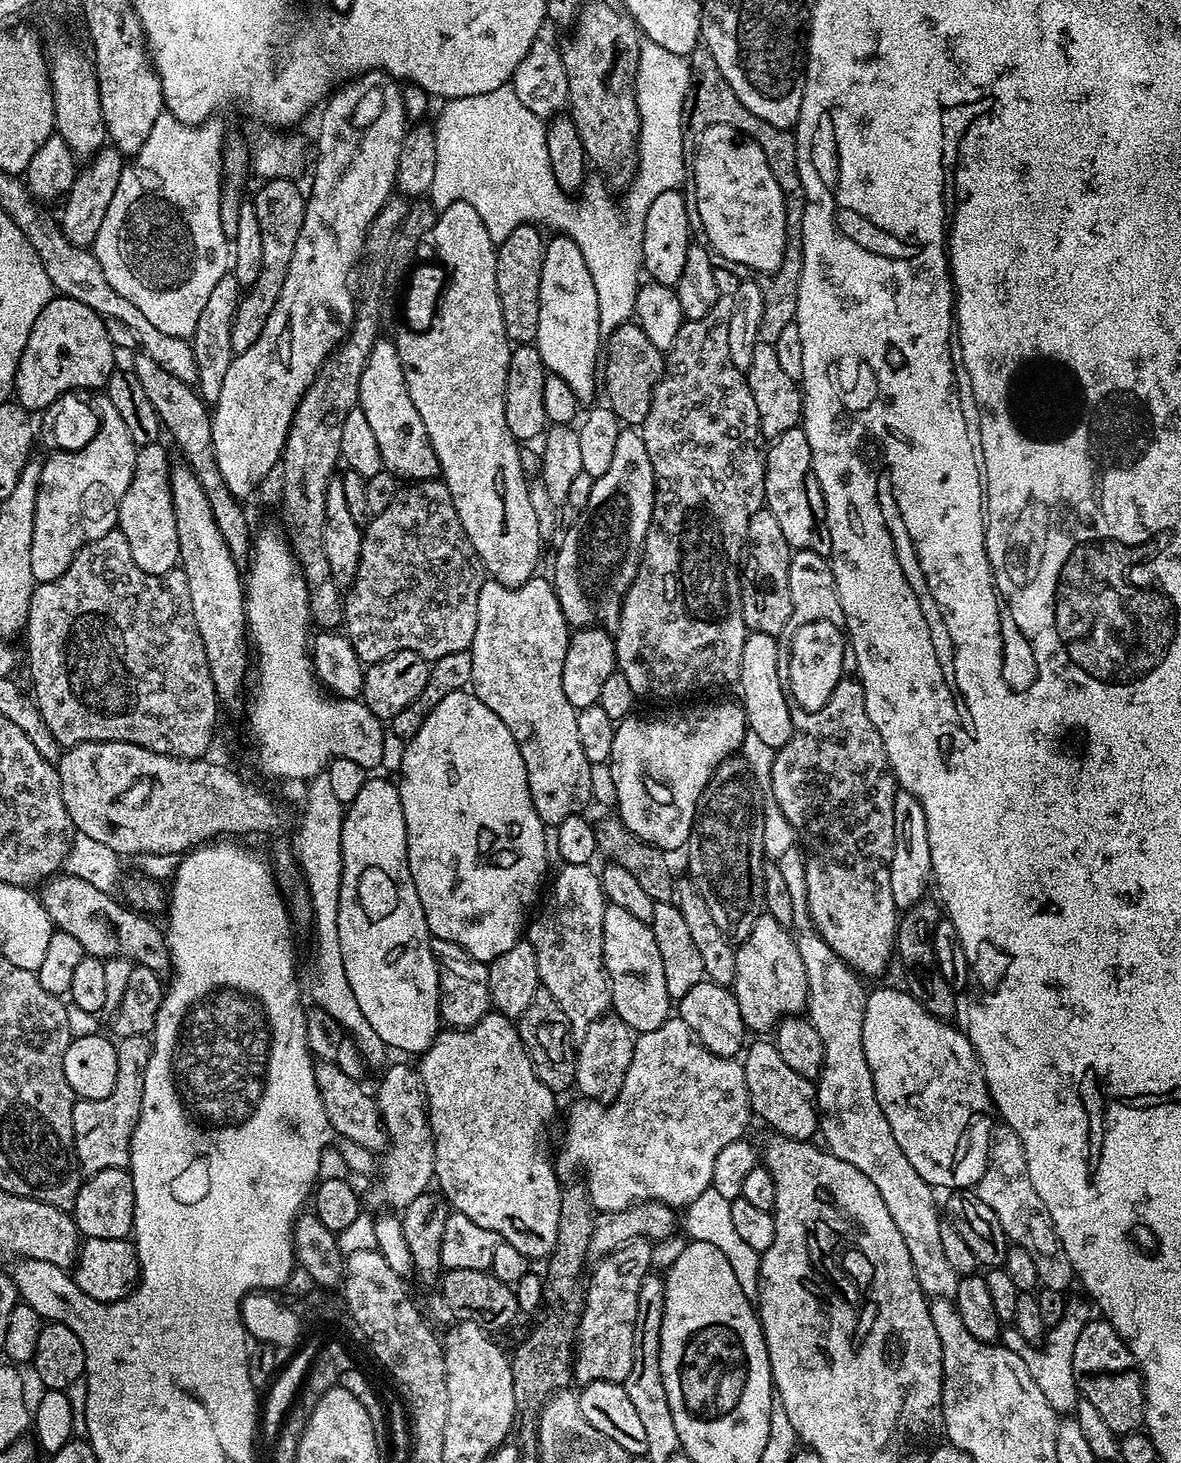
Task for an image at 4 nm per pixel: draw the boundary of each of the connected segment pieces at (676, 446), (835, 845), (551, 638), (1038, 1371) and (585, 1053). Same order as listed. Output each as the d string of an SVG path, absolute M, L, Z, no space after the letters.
M717 266L714 278L718 286L718 298L710 310L697 320L685 320L681 324L674 342L666 350L664 372L656 388L652 391L650 414L646 414L644 423L639 429L640 437L646 442L646 454L650 454L650 466L654 466L656 493L654 494L654 510L652 521L646 534L644 553L640 556L640 568L636 572L634 582L624 595L620 611L620 627L615 633L616 667L630 682L630 690L638 698L644 696L684 696L687 692L700 692L703 688L712 688L715 684L735 685L740 678L742 666L742 646L749 629L744 621L744 608L740 605L740 577L742 575L742 553L748 539L748 526L752 515L759 508L765 507L764 502L764 457L766 441L760 432L758 422L758 406L754 406L754 394L750 394L745 373L730 358L730 314L734 310L734 298L738 294L741 282L739 275L732 273L728 266Z
M868 728L868 736L864 740L840 740L840 744L787 744L777 751L774 758L772 771L772 789L774 798L786 814L786 822L796 832L799 843L806 853L806 902L808 903L811 927L824 939L826 946L838 954L853 972L861 977L880 976L888 968L888 963L893 963L896 951L896 925L898 923L898 909L894 906L894 894L890 894L890 862L894 858L894 798L898 791L895 776L888 767L886 750L882 746L882 738L878 730Z
M491 578L485 579L478 594L478 626L472 639L472 683L471 691L514 734L514 742L522 754L526 766L526 778L530 786L530 798L538 818L546 826L555 826L566 818L581 815L587 804L593 803L590 786L592 764L582 754L578 739L578 709L570 706L566 693L562 691L562 662L566 662L566 650L570 625L562 614L562 606L556 590L547 579L533 578L525 584L511 588Z
M1073 1298L1068 1300L1066 1310L1063 1311L1062 1319L1054 1325L1051 1325L1042 1341L1043 1350L1040 1347L1032 1345L1029 1341L1022 1338L1014 1326L1006 1326L1001 1329L1000 1342L1004 1348L1013 1350L1024 1362L1027 1369L1030 1370L1031 1377L1037 1383L1038 1388L1042 1390L1050 1406L1058 1414L1068 1414L1075 1411L1076 1404L1079 1400L1079 1392L1074 1382L1073 1358L1075 1343L1082 1334L1082 1330L1088 1325L1092 1318L1090 1313L1091 1307L1083 1298Z
M605 1014L600 1016L579 1037L576 1051L576 1083L575 1091L580 1091L579 1095L586 1100L597 1100L599 1104L610 1104L618 1098L622 1090L622 1082L626 1082L626 1070L630 1070L630 1058L634 1058L634 1046L636 1045L634 1033L615 1014Z

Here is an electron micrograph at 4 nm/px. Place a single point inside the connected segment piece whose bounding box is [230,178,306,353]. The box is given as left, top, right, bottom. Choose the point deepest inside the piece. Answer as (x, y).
(279, 205)

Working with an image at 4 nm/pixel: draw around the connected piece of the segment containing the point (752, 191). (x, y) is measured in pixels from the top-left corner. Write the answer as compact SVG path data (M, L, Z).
M712 125L702 133L696 144L692 177L692 191L697 200L698 214L704 223L705 234L709 238L709 247L731 265L740 264L764 272L763 274L775 272L785 254L785 196L774 179L762 148L730 125Z

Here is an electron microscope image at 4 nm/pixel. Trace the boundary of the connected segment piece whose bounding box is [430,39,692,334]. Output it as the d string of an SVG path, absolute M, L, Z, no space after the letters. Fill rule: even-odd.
M645 39L640 46L638 54L638 70L636 71L636 105L638 106L638 114L640 115L640 133L638 134L638 142L636 143L636 174L632 177L632 182L623 193L624 209L620 209L618 205L612 201L613 193L603 179L593 178L585 179L582 194L572 195L563 191L558 182L554 178L554 170L550 170L550 154L546 154L546 134L544 133L546 124L541 117L535 116L530 110L526 110L526 106L522 106L522 102L518 102L518 94L514 94L511 86L505 86L498 90L490 90L486 94L474 94L466 98L458 98L457 100L447 101L440 112L440 117L434 120L436 137L434 138L434 182L430 199L438 210L450 206L454 202L461 200L462 202L470 202L470 206L474 206L474 210L478 210L478 218L482 218L482 222L486 226L486 230L490 234L493 244L499 246L507 236L510 230L516 230L518 226L523 224L535 224L543 226L545 229L553 228L553 233L568 236L578 246L578 250L582 250L582 258L586 258L586 270L590 270L590 278L594 278L594 290L598 290L598 318L600 319L600 331L607 334L615 330L618 326L629 323L633 319L636 311L636 290L642 280L642 265L644 255L642 254L642 234L644 233L644 219L646 218L646 210L650 206L650 202L654 202L654 198L658 198L658 194L666 194L666 190L674 190L683 185L686 171L683 166L682 152L682 126L684 110L684 99L688 93L690 86L690 78L692 70L689 61L685 57L678 54L670 54L670 50L665 50L663 46L658 46L652 40Z

